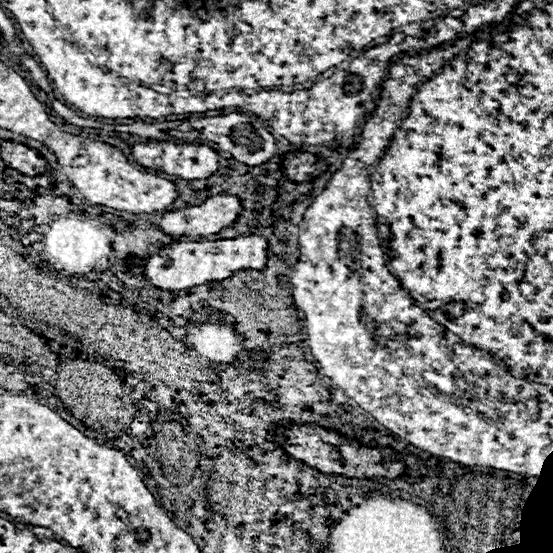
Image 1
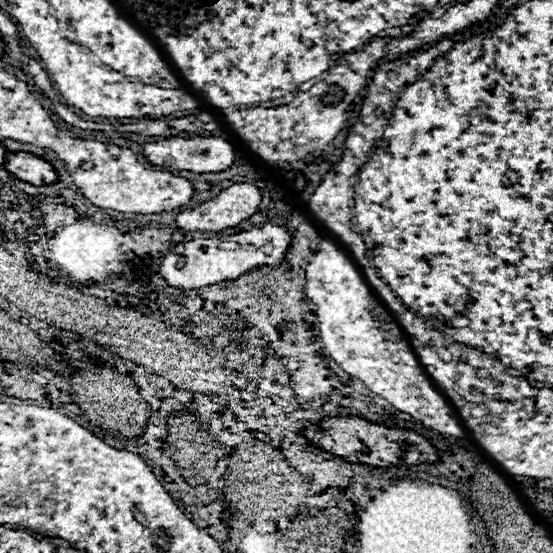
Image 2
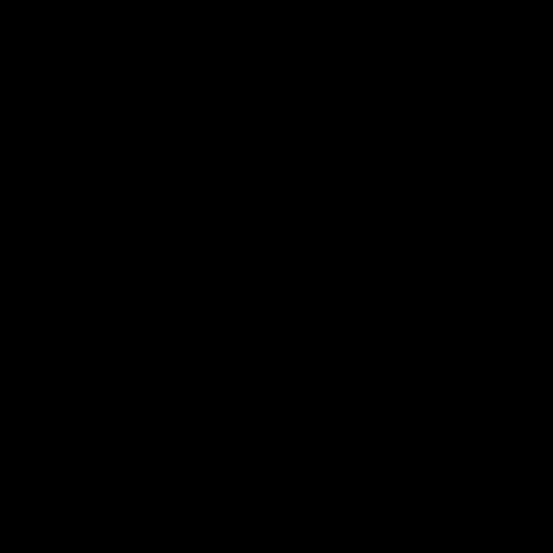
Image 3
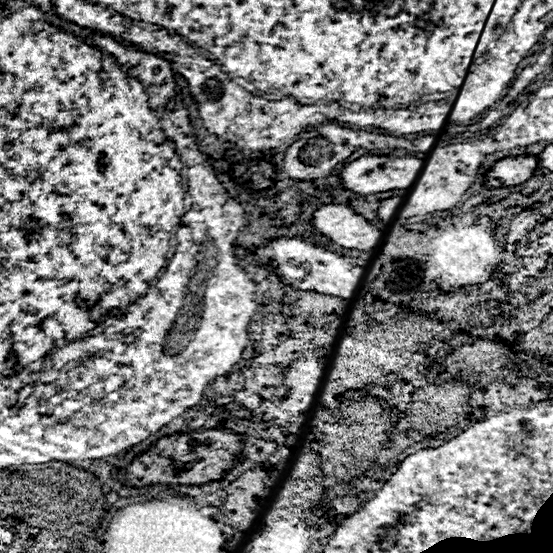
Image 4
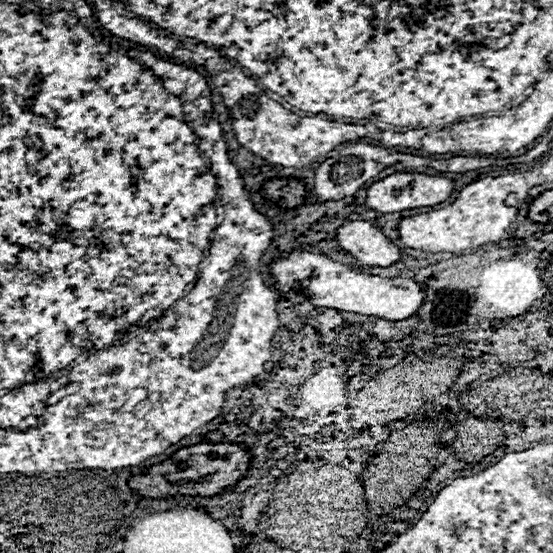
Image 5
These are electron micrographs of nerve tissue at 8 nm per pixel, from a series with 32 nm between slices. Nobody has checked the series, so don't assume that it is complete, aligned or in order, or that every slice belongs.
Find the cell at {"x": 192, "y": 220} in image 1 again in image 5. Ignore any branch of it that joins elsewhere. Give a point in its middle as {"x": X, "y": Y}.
{"x": 364, "y": 242}

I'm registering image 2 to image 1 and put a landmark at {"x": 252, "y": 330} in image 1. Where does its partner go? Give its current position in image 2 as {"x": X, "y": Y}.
{"x": 264, "y": 328}

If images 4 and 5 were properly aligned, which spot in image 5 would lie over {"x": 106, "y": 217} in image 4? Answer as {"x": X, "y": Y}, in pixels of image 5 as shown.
{"x": 138, "y": 228}

